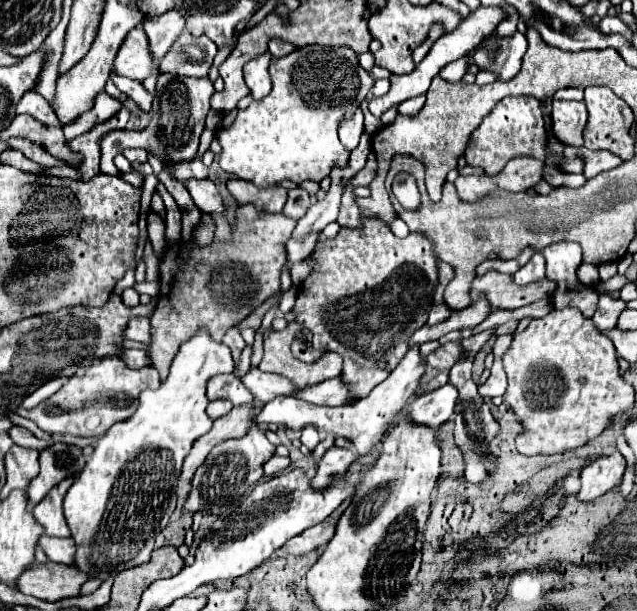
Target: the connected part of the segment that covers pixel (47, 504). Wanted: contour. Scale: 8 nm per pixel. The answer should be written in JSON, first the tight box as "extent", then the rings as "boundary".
{"extent":[34,479,74,537],"boundary":[[[64,479],[62,483],[58,483],[58,487],[54,487],[54,491],[50,491],[50,495],[46,495],[46,499],[42,499],[42,503],[34,507],[34,519],[50,537],[70,537],[70,529],[62,513],[62,501],[72,481],[74,479]]]}

